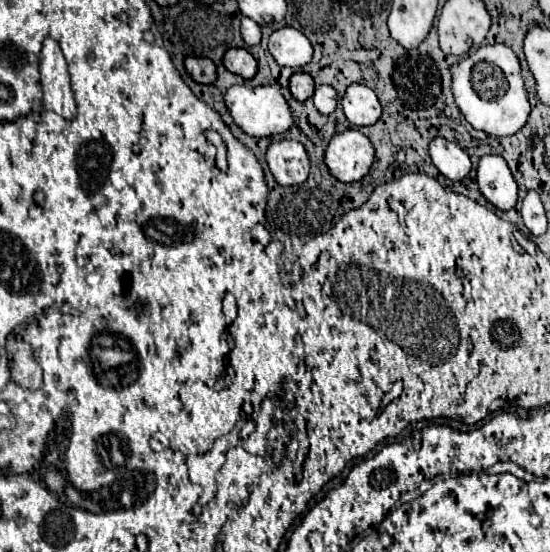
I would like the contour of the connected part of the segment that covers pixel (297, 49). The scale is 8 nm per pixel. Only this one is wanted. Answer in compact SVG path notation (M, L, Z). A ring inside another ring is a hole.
M282 27L270 35L270 55L282 67L302 67L312 59L312 45L304 33L294 27Z

